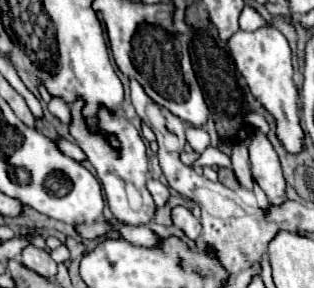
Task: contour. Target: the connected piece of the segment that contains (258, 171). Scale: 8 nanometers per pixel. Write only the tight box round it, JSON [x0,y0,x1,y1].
[249,133,285,203]

